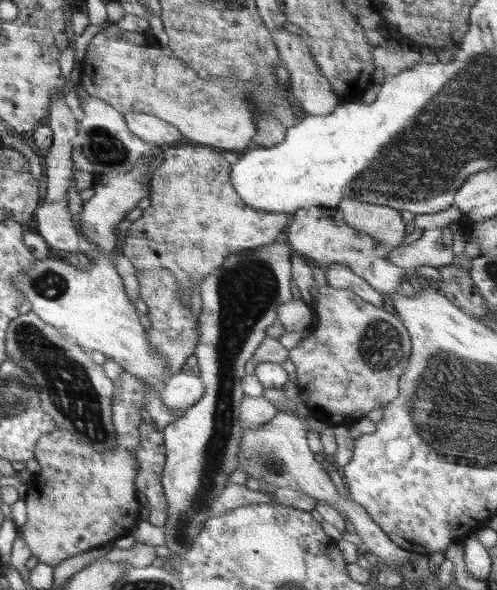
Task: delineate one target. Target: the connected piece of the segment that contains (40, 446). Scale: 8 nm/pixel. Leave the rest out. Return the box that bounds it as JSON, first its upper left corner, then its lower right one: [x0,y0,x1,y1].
[18,372,147,566]

